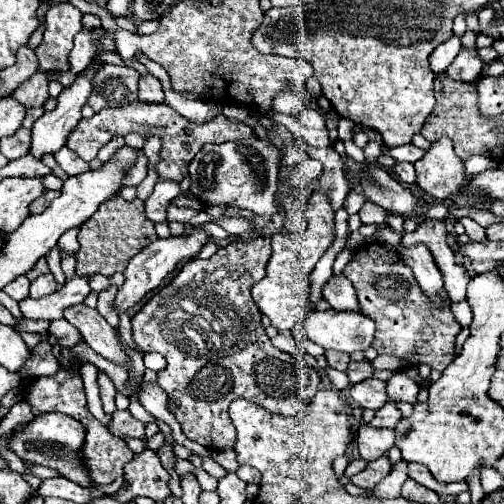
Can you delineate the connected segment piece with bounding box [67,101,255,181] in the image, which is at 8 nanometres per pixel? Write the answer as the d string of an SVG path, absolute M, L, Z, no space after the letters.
M133 101L121 109L101 109L99 115L95 113L91 119L81 119L75 133L71 133L71 137L67 139L67 147L73 149L83 161L91 161L93 157L97 157L97 151L109 143L115 135L127 135L127 133L139 133L145 139L147 137L159 137L161 139L161 151L159 151L159 161L155 165L155 171L159 175L159 181L165 179L173 179L173 181L181 181L183 177L187 177L187 167L191 163L191 159L201 151L203 145L207 143L225 143L225 141L239 141L239 139L249 139L255 137L255 129L221 115L215 115L213 119L209 119L207 123L203 123L201 127L189 127L191 121L183 115L179 115L175 109L171 109L165 103L143 103L143 101Z

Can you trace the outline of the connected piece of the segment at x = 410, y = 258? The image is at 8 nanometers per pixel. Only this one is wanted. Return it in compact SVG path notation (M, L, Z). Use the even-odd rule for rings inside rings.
M417 243L413 247L399 247L397 253L403 259L403 263L413 269L415 279L419 281L423 293L427 293L427 297L435 305L447 305L449 307L451 305L449 301L441 301L437 297L437 291L443 287L443 275L439 271L439 267L435 265L431 251L423 243Z

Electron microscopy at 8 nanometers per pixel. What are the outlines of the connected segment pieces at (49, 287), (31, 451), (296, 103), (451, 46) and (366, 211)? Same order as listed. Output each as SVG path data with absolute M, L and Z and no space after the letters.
M47 273L47 275L37 277L37 279L31 283L29 297L31 297L31 299L41 299L41 297L45 297L45 295L53 293L53 291L57 291L57 283L55 283L53 275L51 275L51 273Z
M45 413L43 417L35 417L27 423L21 433L11 433L9 447L19 459L35 465L47 465L57 469L65 479L89 487L91 479L83 473L83 465L79 465L79 445L83 445L83 433L85 429L77 419L63 413Z
M279 93L273 101L273 111L277 113L287 113L287 115L295 115L303 109L301 99L295 93Z
M451 37L449 41L441 43L441 45L431 53L431 57L429 57L429 61L431 61L431 71L433 71L433 73L443 73L443 71L453 63L453 59L455 59L457 53L459 53L459 49L461 49L461 39L459 39L459 37Z
M365 201L365 205L359 209L359 217L363 223L383 223L387 213L381 207L373 205L371 201Z

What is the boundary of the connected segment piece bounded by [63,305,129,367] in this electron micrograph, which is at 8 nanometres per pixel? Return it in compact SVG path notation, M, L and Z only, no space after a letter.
M73 305L69 309L63 311L63 317L75 325L85 343L99 355L103 355L105 359L117 363L117 365L123 365L127 367L127 355L123 353L121 345L119 345L119 339L115 335L115 329L99 315L97 309L89 309L87 305Z

